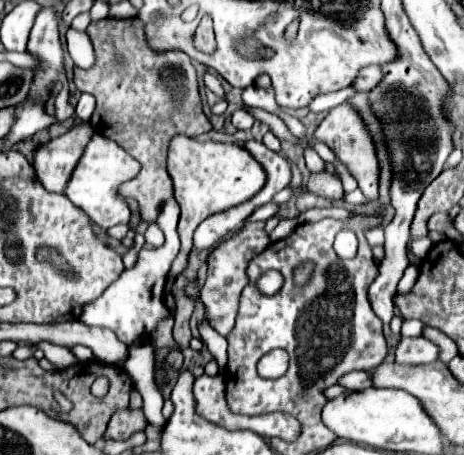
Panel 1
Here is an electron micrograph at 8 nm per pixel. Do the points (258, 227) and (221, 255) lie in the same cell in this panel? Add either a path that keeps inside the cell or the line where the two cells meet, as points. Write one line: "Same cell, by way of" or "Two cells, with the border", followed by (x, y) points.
Same cell, by way of (238, 241)

